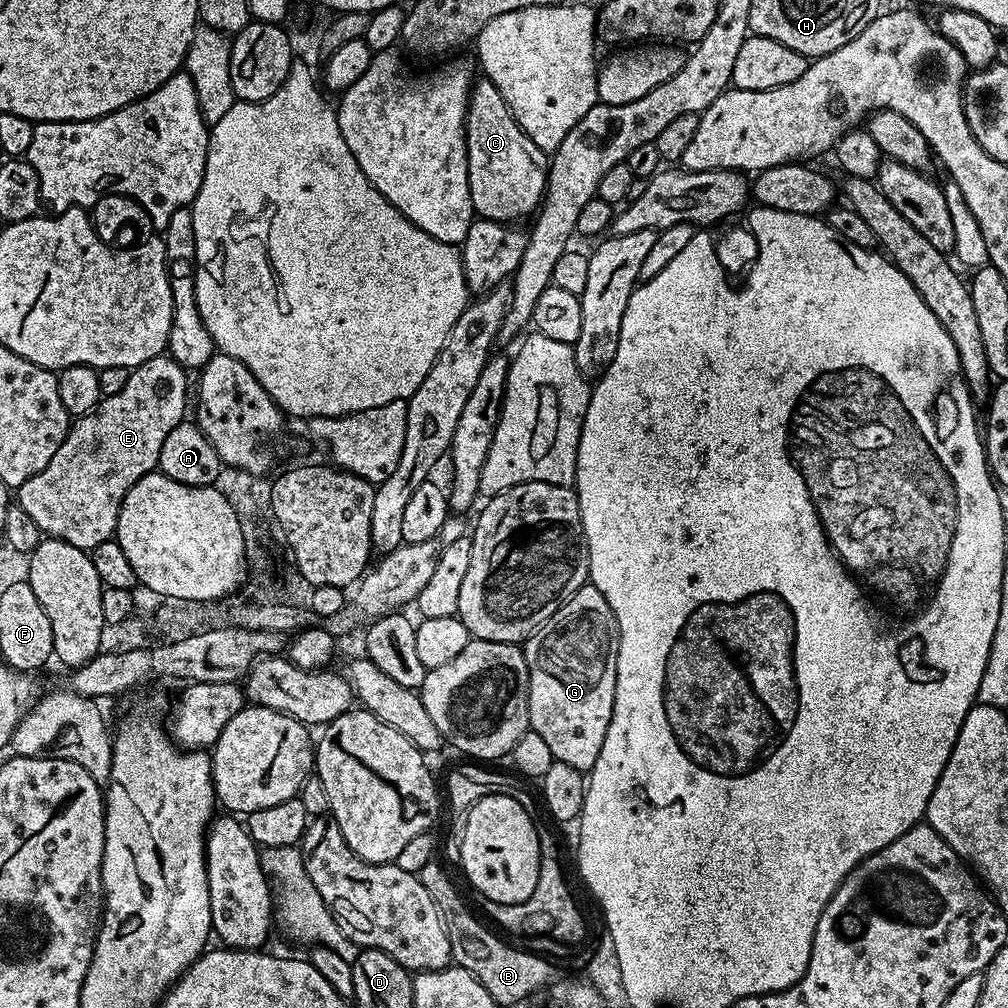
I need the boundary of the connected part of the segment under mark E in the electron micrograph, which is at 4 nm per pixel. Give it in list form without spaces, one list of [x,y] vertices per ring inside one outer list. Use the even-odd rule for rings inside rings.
[[[165,354],[156,356],[150,362],[131,369],[124,385],[113,396],[105,395],[96,411],[73,419],[68,436],[58,446],[54,458],[46,462],[46,470],[34,474],[18,489],[18,502],[38,522],[41,533],[53,540],[65,540],[70,546],[85,550],[96,548],[102,542],[113,539],[118,526],[118,514],[130,486],[138,482],[147,472],[157,471],[162,442],[166,434],[174,430],[185,419],[184,407],[190,404],[189,373],[177,360]]]

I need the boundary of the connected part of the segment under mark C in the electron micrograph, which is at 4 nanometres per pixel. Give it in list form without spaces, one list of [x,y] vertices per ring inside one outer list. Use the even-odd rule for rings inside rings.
[[[487,78],[475,81],[468,97],[468,119],[464,121],[466,154],[468,155],[468,181],[472,210],[477,217],[501,222],[520,222],[523,216],[531,217],[539,209],[548,186],[549,157],[518,126],[514,114],[506,106],[506,98],[498,94],[498,86]]]

